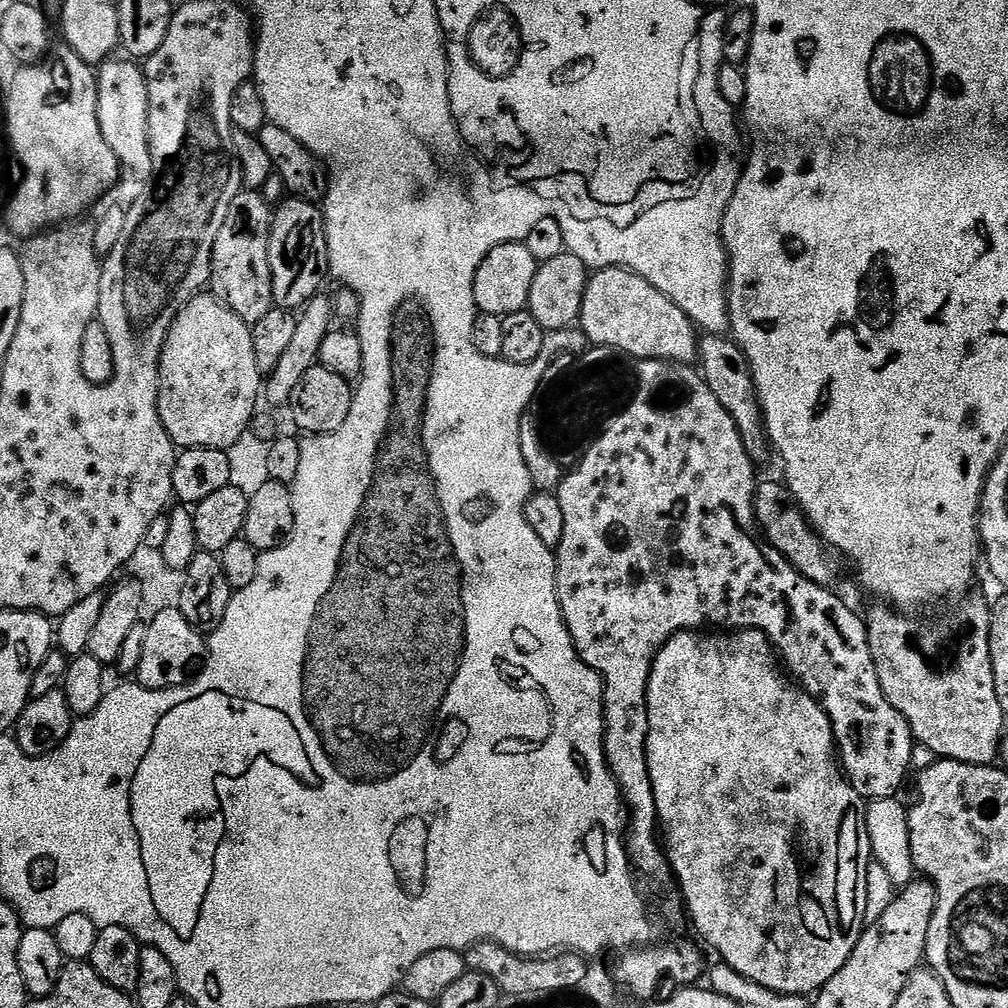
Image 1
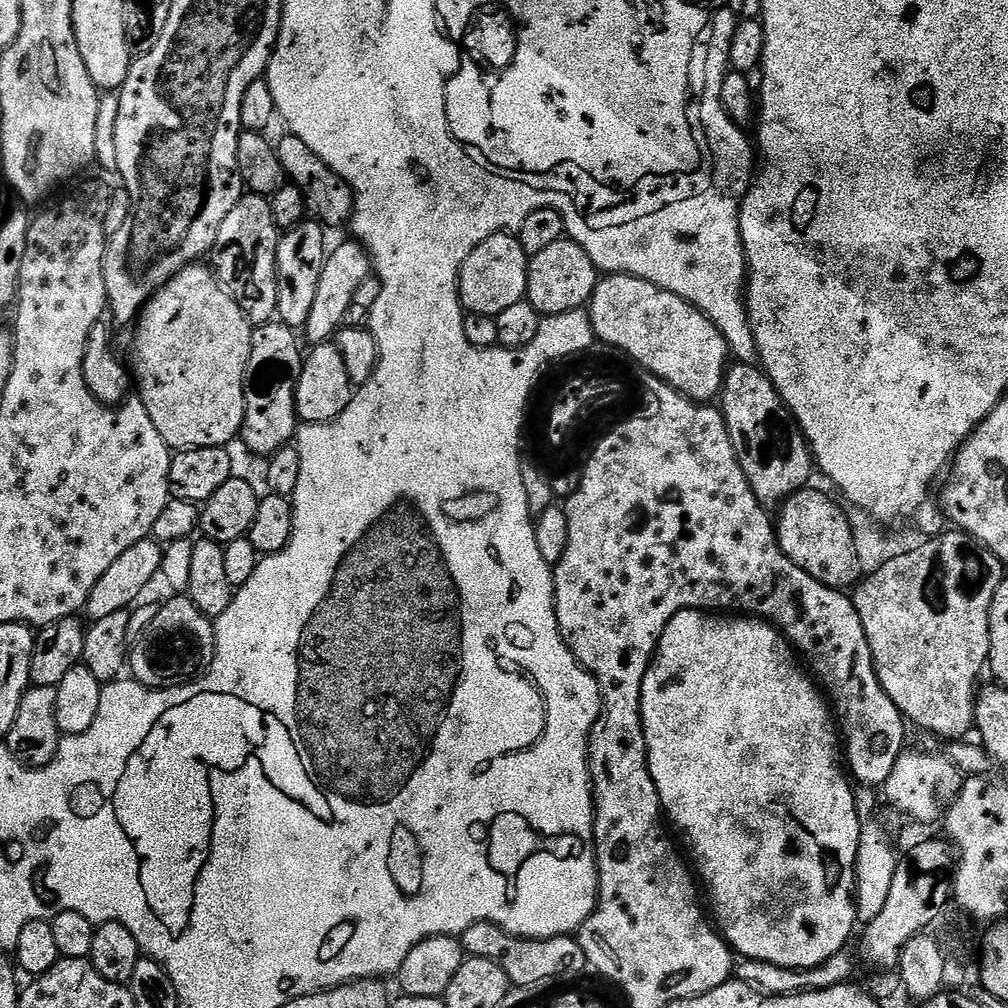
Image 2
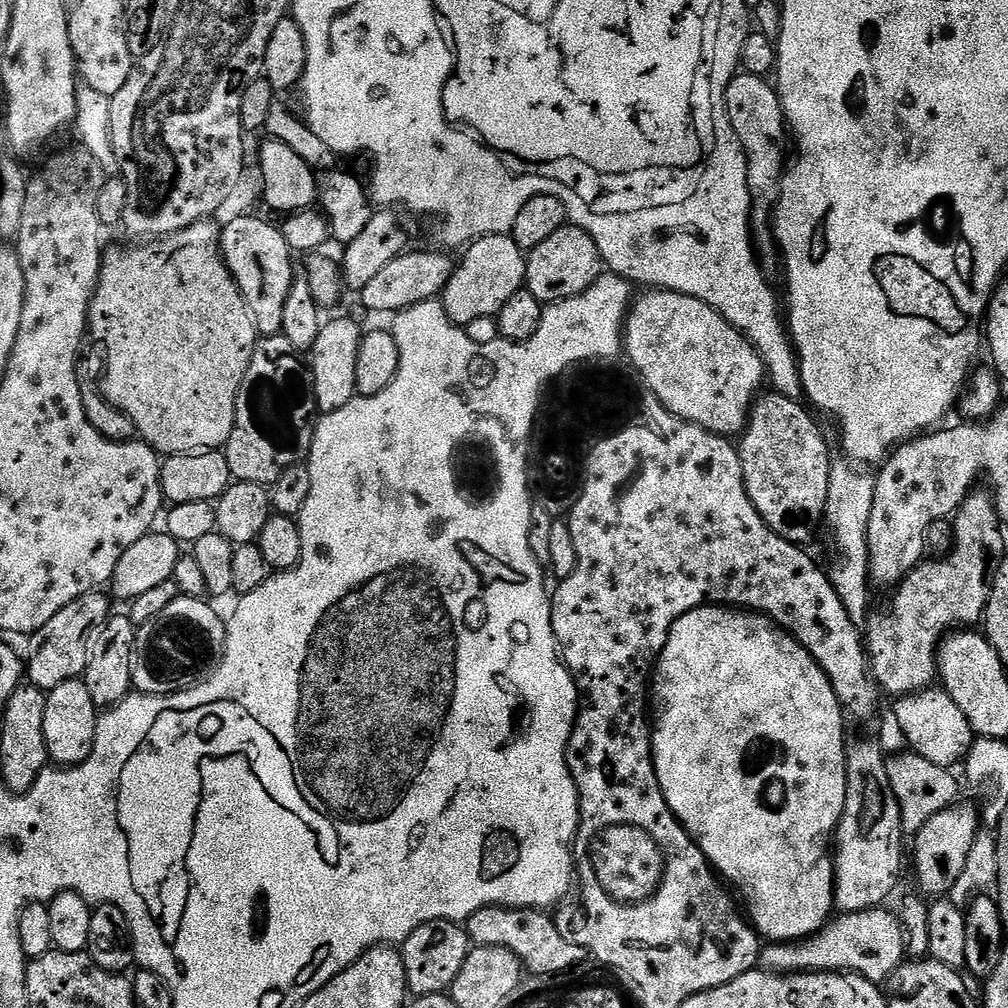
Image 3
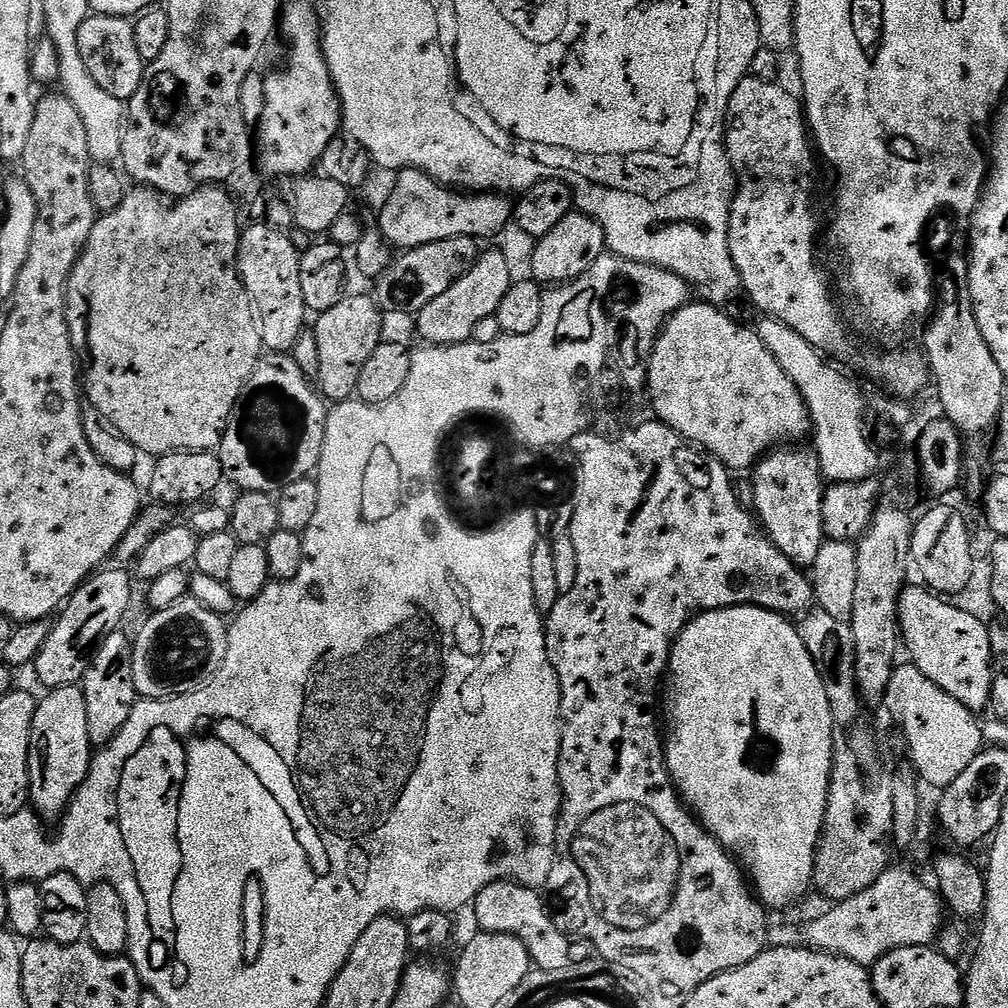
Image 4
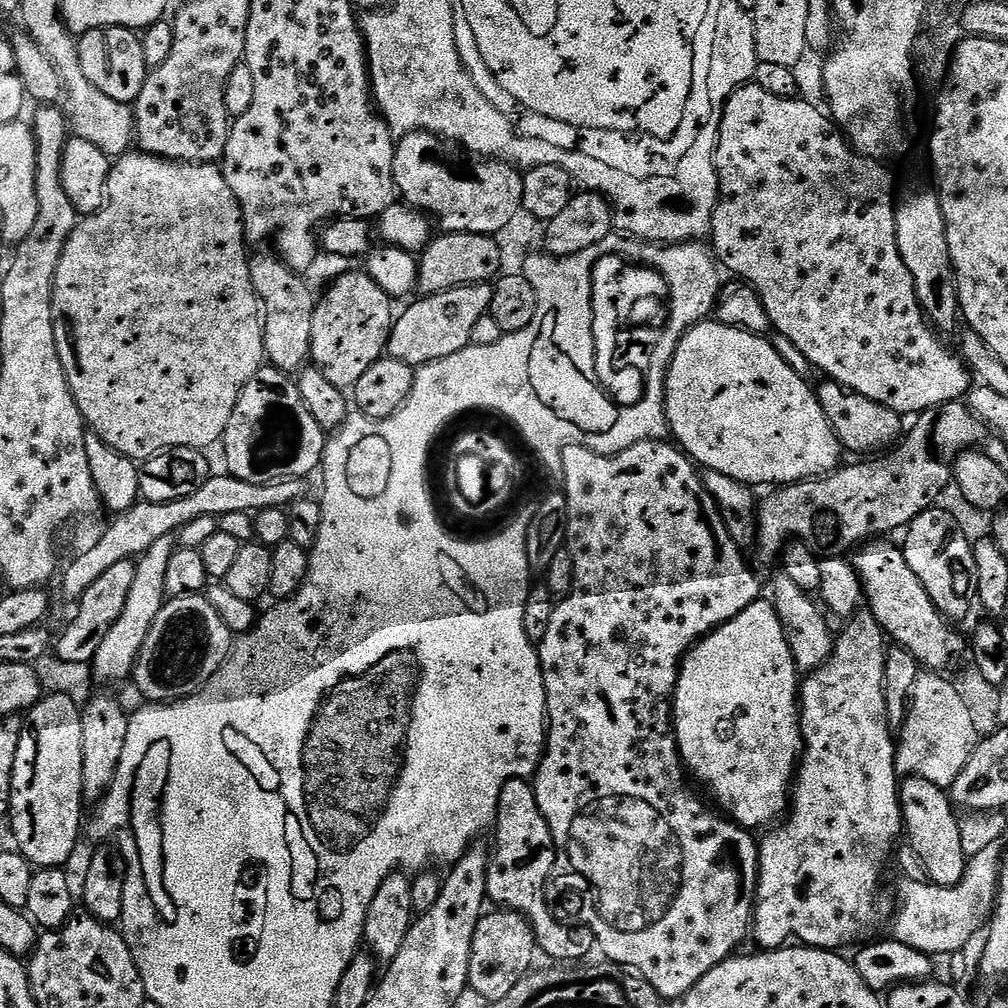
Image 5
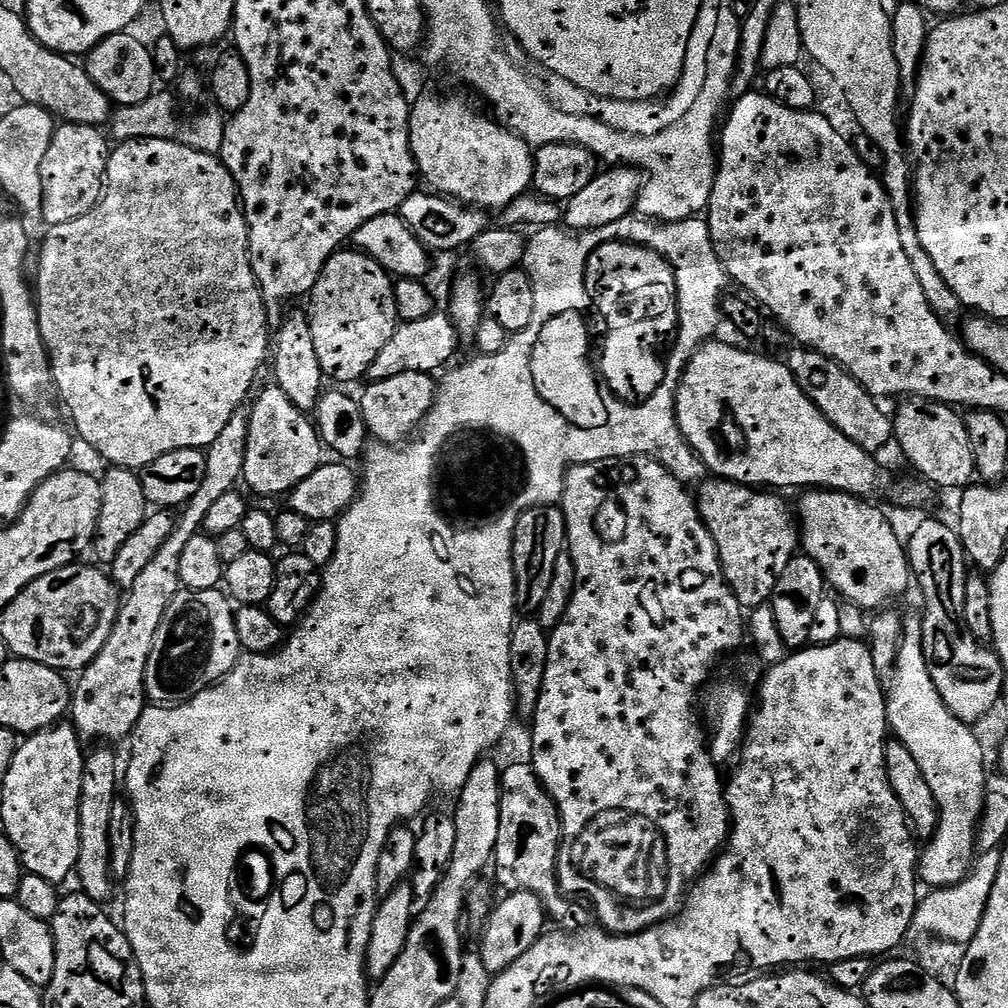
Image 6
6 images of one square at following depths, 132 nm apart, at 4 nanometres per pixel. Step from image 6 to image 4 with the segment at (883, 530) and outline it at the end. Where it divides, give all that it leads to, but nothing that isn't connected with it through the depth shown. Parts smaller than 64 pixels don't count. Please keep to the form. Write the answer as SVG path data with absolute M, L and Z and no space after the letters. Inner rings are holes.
M905 587L900 595L900 634L903 647L908 647L911 663L934 686L946 690L950 698L958 698L962 706L980 714L991 702L994 657L990 646L988 625L960 610L956 603L948 604L943 595L927 587Z

